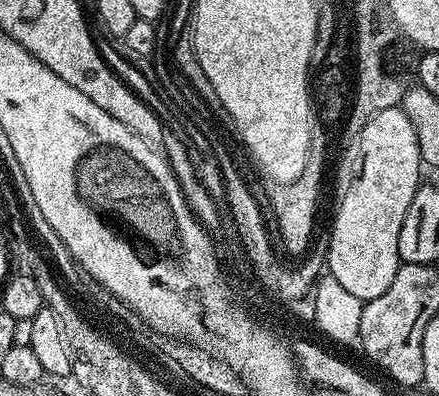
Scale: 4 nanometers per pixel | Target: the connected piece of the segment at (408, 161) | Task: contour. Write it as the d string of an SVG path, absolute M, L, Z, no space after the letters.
M402 107L381 110L381 114L369 118L365 130L361 130L357 147L359 153L356 154L355 160L359 163L359 169L348 178L347 189L339 200L339 209L336 210L335 221L331 224L331 245L327 248L327 264L331 267L328 268L330 276L337 278L337 282L341 282L341 286L345 286L349 294L353 294L353 298L366 302L385 294L385 290L389 290L389 282L393 282L399 269L401 261L398 238L409 204L421 185L421 161L413 122L409 122Z

